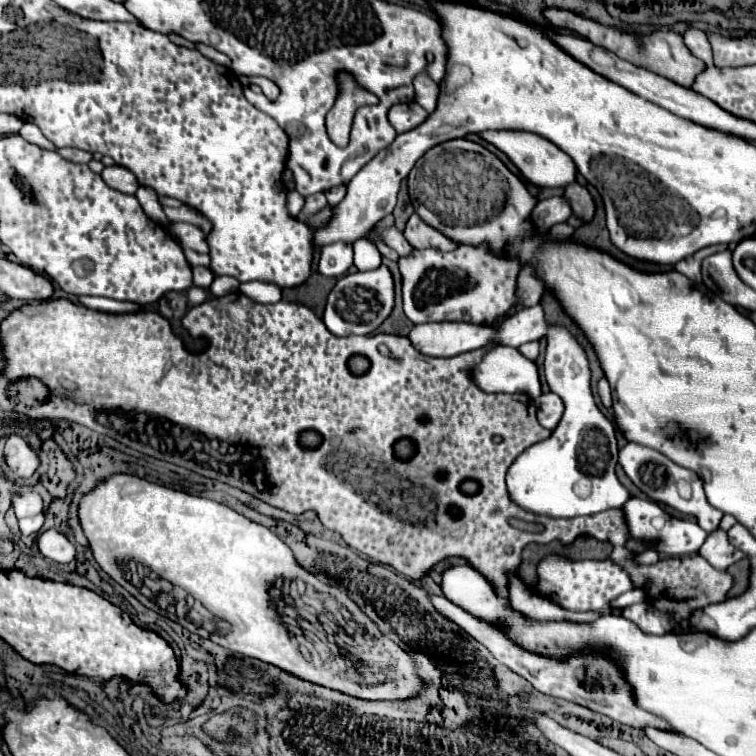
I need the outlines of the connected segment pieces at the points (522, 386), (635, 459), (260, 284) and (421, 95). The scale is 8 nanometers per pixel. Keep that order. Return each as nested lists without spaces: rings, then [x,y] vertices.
[[[498,345],[476,365],[474,381],[486,393],[526,393],[532,399],[542,395],[538,367],[514,347]]]
[[[628,443],[626,447],[620,449],[620,465],[624,467],[624,471],[630,477],[630,481],[640,491],[644,491],[652,501],[666,503],[666,505],[674,507],[680,513],[696,517],[698,525],[706,533],[712,533],[712,529],[718,527],[722,513],[718,509],[714,509],[706,501],[704,489],[702,489],[702,481],[700,481],[700,477],[694,471],[684,469],[684,467],[676,465],[674,461],[670,461],[668,457],[664,457],[662,453],[658,453],[654,449],[648,449],[648,447],[642,447],[642,445],[636,445],[636,443]]]
[[[248,281],[240,285],[240,291],[256,303],[278,303],[282,289],[266,281]]]
[[[424,73],[414,79],[414,91],[416,91],[416,101],[430,113],[434,111],[436,97],[438,97],[438,83],[434,83],[430,77]]]

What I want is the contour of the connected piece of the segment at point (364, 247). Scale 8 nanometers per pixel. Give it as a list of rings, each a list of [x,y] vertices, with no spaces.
[[[360,239],[354,245],[354,265],[358,267],[358,271],[368,271],[368,269],[376,269],[382,261],[378,249],[374,243]]]

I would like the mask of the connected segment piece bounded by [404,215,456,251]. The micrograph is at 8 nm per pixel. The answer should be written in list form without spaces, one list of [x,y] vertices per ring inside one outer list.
[[[412,215],[406,223],[404,229],[404,237],[410,241],[410,245],[414,249],[440,249],[440,251],[452,251],[456,249],[456,243],[450,241],[448,237],[444,237],[442,233],[438,233],[436,229],[428,227],[418,215]]]

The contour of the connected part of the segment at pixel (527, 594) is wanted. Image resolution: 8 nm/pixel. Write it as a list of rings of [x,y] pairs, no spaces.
[[[518,575],[508,577],[508,599],[510,605],[530,617],[536,619],[544,619],[544,621],[560,621],[560,619],[574,619],[574,621],[592,621],[598,615],[596,613],[562,613],[558,607],[550,605],[548,601],[536,597],[536,593],[532,595],[532,591],[528,591],[528,587],[520,581]]]

